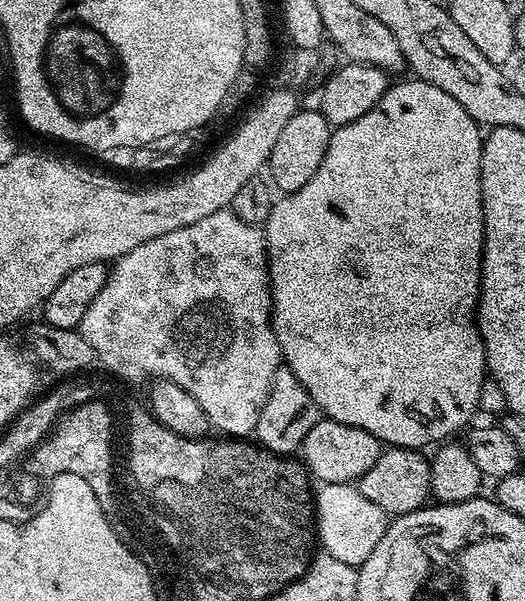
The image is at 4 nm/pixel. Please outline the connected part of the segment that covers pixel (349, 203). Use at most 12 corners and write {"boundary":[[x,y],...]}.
{"boundary":[[400,80],[273,201],[272,331],[323,417],[477,417],[482,130]]}

